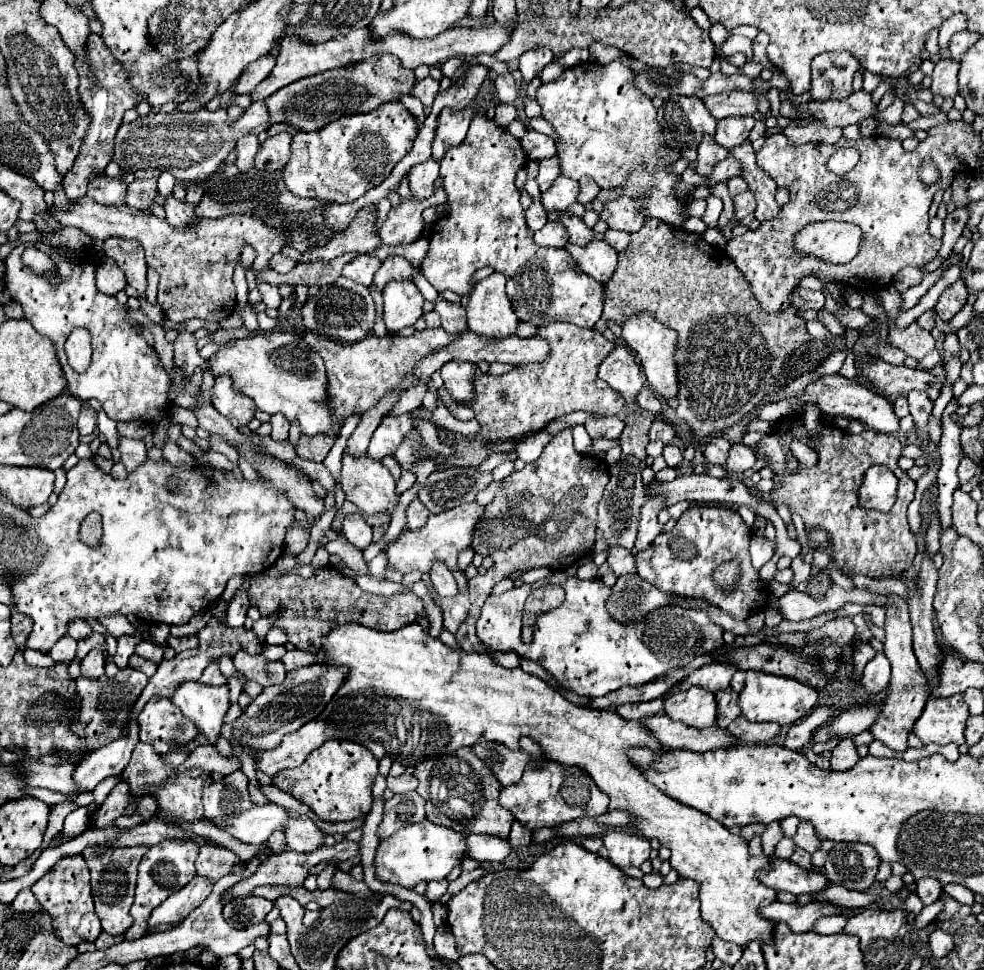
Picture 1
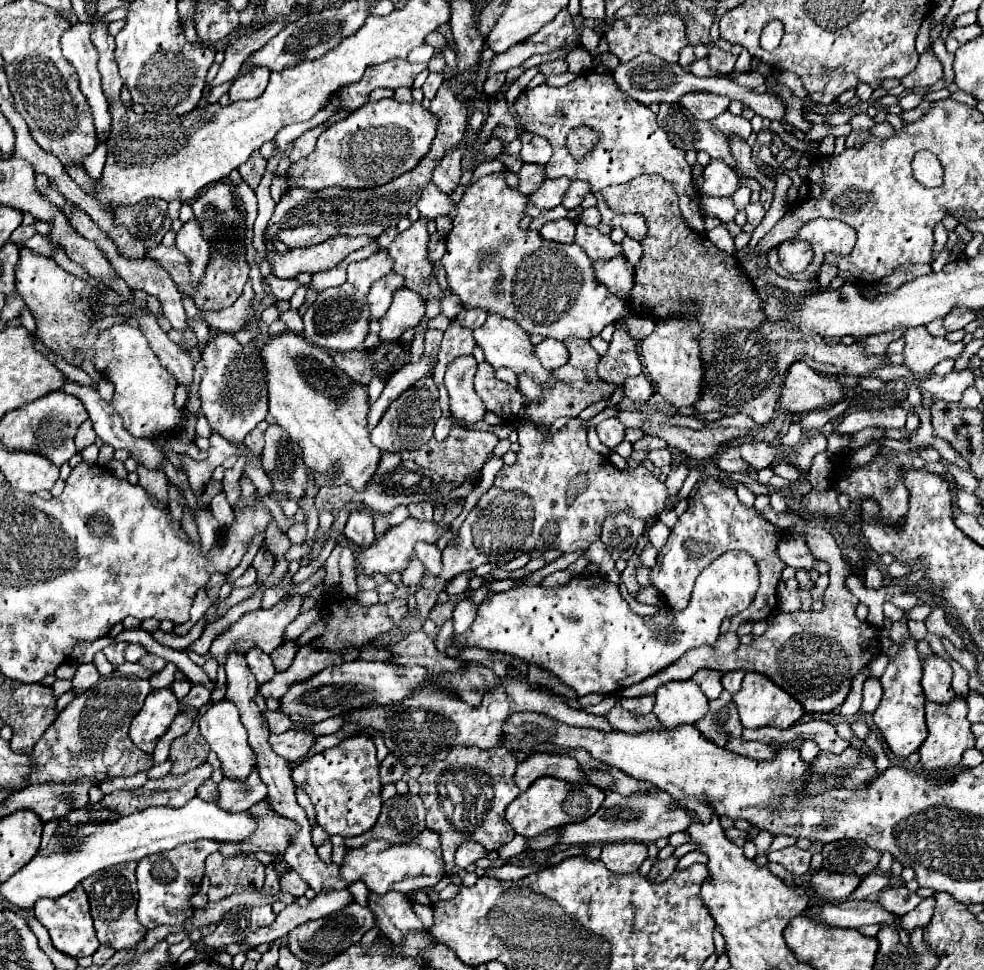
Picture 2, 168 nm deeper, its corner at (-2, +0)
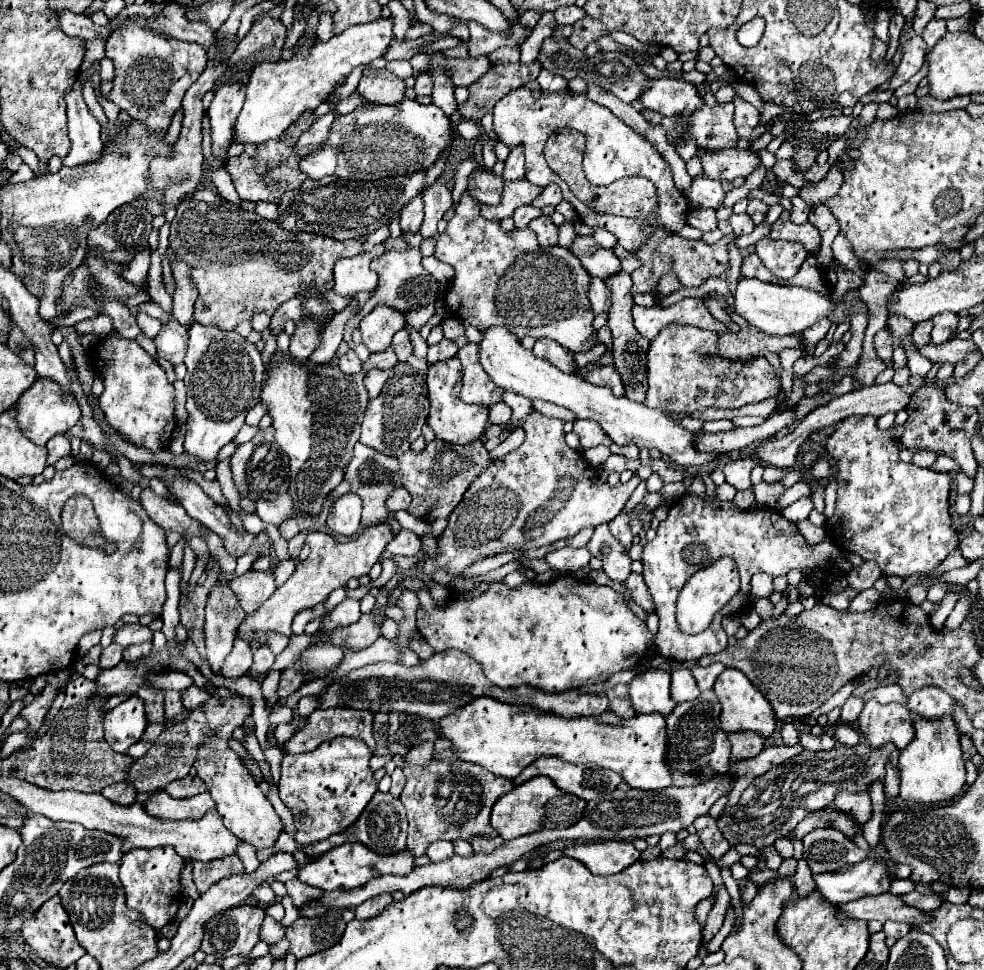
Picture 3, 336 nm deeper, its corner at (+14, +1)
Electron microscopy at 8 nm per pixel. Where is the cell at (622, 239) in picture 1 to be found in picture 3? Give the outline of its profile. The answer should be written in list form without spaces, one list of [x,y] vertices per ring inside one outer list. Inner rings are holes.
[[[620,245],[614,247],[614,255],[620,259],[622,269],[624,269],[626,273],[632,273],[632,271],[636,271],[636,269],[640,267],[640,261],[636,259],[636,255],[630,253],[630,251],[626,251],[626,249],[622,249]]]

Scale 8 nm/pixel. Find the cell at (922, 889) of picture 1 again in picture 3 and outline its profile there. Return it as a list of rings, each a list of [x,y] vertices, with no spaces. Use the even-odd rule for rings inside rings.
[[[886,921],[884,923],[884,933],[890,935],[890,937],[894,937],[894,939],[900,939],[908,931],[910,931],[910,925],[908,923],[896,923],[896,921]]]

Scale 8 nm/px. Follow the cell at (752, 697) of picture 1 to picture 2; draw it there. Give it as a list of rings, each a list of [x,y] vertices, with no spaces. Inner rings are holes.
[[[748,672],[744,676],[740,692],[734,694],[734,702],[740,712],[740,722],[746,728],[762,728],[762,726],[790,728],[804,714],[804,706],[800,706],[800,702],[796,702],[796,698],[792,698],[786,690],[776,686],[772,680],[764,678],[764,674],[756,674],[756,672]]]

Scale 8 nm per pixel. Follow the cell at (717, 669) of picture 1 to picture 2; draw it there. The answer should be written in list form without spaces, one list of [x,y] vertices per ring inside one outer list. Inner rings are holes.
[[[698,670],[692,680],[700,686],[700,690],[706,694],[706,698],[714,700],[722,694],[722,674],[716,670]]]

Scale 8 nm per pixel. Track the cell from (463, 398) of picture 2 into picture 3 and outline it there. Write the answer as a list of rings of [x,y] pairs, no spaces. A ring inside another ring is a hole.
[[[452,357],[442,363],[428,365],[426,373],[428,383],[428,397],[430,397],[430,413],[428,413],[428,427],[436,433],[438,439],[450,441],[450,443],[472,443],[484,435],[484,431],[492,425],[488,417],[488,407],[484,405],[468,405],[460,401],[460,389],[462,389],[462,363],[458,357]]]

